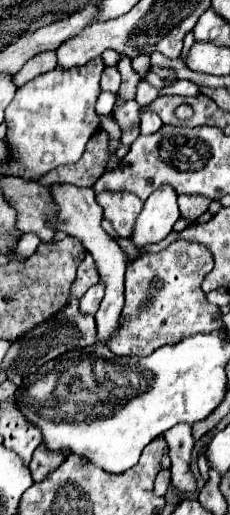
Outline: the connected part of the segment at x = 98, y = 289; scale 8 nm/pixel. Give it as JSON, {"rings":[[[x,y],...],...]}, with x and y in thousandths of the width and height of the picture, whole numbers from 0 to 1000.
{"rings":[[[426,548],[417,555],[400,555],[400,559],[348,579],[348,606],[365,606],[365,610],[417,610],[443,575],[452,575],[452,555],[435,555],[435,548]]]}

